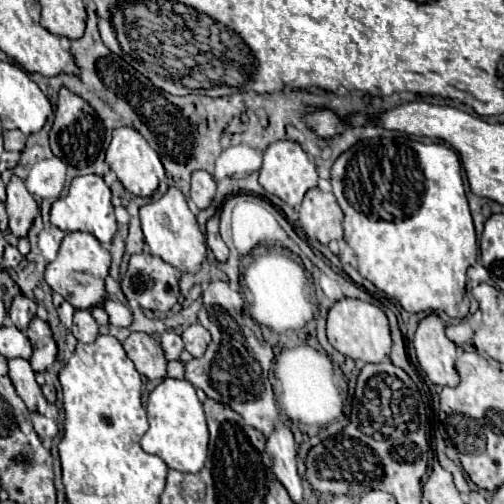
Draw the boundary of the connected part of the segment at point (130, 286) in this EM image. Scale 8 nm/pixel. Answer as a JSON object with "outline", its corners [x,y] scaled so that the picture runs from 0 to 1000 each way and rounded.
{"outline":[[[284,498],[260,506],[240,554],[240,573],[252,597],[268,597],[284,613],[327,621],[355,593],[355,542],[315,510]]]}

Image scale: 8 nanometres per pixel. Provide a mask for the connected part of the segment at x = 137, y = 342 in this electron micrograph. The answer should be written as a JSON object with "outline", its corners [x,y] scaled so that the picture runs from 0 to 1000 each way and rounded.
{"outline":[[[260,661],[244,677],[244,688],[248,688],[256,712],[268,720],[268,728],[280,744],[288,744],[292,752],[327,748],[331,716],[327,716],[327,704],[323,704],[315,681],[300,665]]]}

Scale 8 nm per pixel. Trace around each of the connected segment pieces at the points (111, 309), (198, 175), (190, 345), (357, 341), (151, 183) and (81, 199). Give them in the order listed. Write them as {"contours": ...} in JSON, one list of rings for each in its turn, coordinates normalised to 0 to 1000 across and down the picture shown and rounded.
{"contours":[[[[212,593],[212,597],[204,601],[204,613],[208,613],[208,621],[216,625],[216,641],[220,641],[220,645],[256,649],[256,645],[264,641],[264,625],[260,625],[260,617],[256,617],[248,605],[232,601],[232,597]]],[[[387,339],[383,343],[383,355],[379,355],[379,399],[395,415],[411,415],[423,403],[427,379],[431,379],[431,363],[411,339]]],[[[395,641],[371,649],[359,669],[363,669],[367,692],[371,692],[383,708],[399,708],[399,704],[407,700],[407,692],[411,692],[415,677],[419,677],[419,661],[415,661],[403,645],[395,645]]],[[[677,593],[669,597],[649,625],[649,669],[653,681],[681,700],[685,708],[696,708],[700,716],[716,720],[756,720],[776,700],[778,671],[768,625],[724,597],[712,593]]],[[[236,252],[236,256],[224,260],[224,280],[212,296],[212,323],[232,343],[244,371],[252,379],[260,379],[264,387],[272,387],[272,391],[300,391],[312,379],[323,351],[327,351],[327,335],[319,327],[315,308],[280,272],[280,264],[272,264],[260,252]]],[[[196,347],[149,351],[137,371],[133,391],[117,391],[105,403],[101,442],[129,462],[173,458],[173,462],[188,466],[204,486],[216,486],[232,458],[232,442],[228,442],[228,423],[224,423],[224,407],[220,407],[220,379],[216,379],[212,363],[204,359],[204,351],[196,351]]]]}

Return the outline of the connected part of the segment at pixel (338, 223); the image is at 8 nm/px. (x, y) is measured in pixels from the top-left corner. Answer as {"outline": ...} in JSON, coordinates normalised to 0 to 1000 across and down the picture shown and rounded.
{"outline":[[[633,371],[613,375],[593,415],[593,438],[609,470],[649,486],[661,474],[681,474],[681,419],[661,383]]]}

